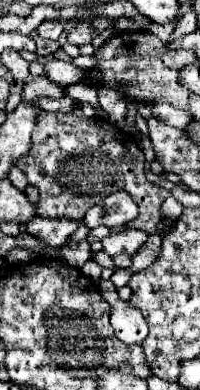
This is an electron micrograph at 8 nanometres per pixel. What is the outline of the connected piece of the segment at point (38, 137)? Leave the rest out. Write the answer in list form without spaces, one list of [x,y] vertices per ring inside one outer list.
[[[81,111],[67,113],[67,115],[57,115],[57,113],[41,113],[37,117],[37,125],[33,131],[33,145],[25,157],[17,161],[17,167],[23,169],[27,175],[29,183],[39,189],[39,203],[37,203],[37,213],[41,217],[71,217],[71,219],[81,219],[89,207],[101,203],[107,195],[113,191],[127,191],[139,205],[139,217],[129,223],[133,229],[141,229],[147,233],[157,233],[157,225],[161,221],[161,203],[163,199],[171,197],[171,191],[159,187],[157,183],[147,181],[145,171],[145,155],[141,145],[125,131],[115,129],[101,117],[83,117]]]

